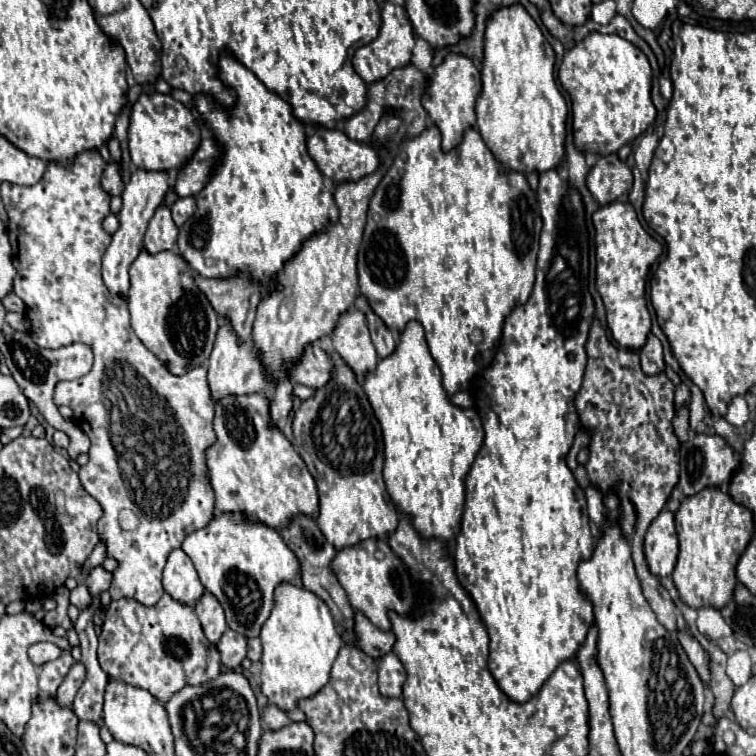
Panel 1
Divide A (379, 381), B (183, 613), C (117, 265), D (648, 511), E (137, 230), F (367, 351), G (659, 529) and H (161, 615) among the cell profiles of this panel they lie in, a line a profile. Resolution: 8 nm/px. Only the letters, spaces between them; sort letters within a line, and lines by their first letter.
A
B H
C E
D
F
G

